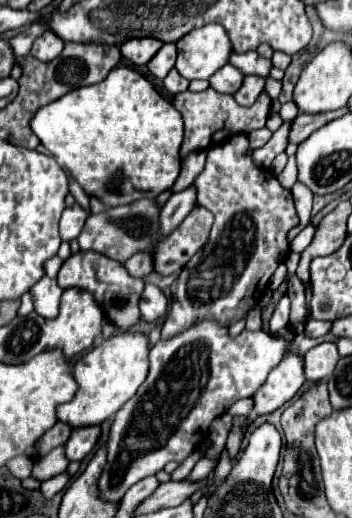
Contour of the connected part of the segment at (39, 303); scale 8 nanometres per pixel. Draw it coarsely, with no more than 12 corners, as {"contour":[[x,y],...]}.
{"contour":[[42,277],[30,289],[34,311],[46,319],[58,315],[62,289]]}

